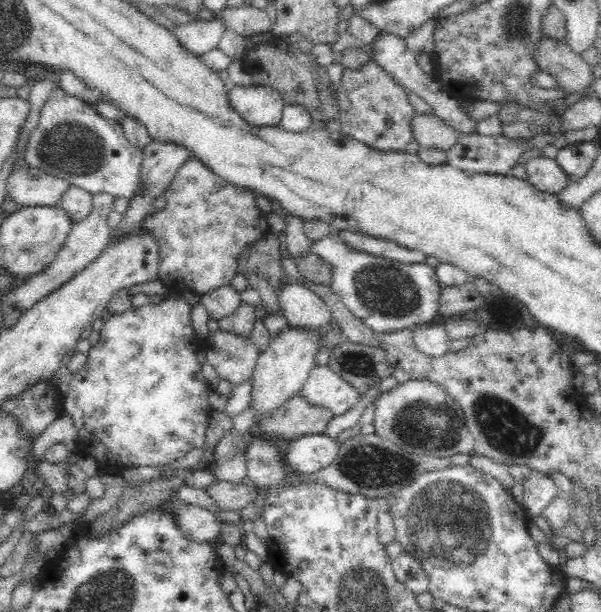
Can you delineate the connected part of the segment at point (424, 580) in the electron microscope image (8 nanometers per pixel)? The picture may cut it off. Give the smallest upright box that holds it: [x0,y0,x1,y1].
[391,552,430,594]

